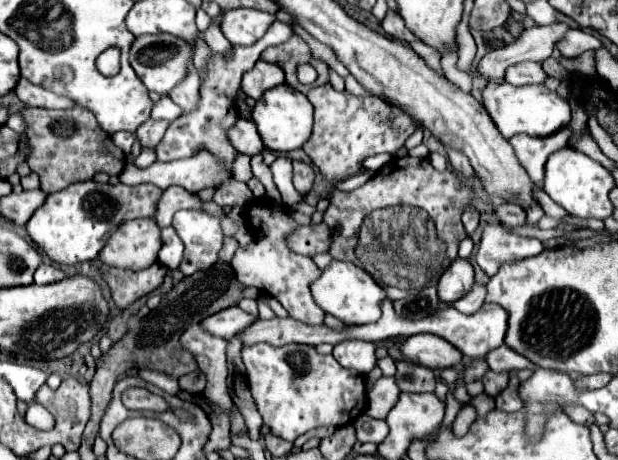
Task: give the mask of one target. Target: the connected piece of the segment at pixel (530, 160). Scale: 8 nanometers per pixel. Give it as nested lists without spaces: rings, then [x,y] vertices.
[[[563,127],[559,133],[553,133],[551,137],[513,135],[509,139],[519,163],[535,183],[543,181],[545,161],[549,159],[549,155],[567,147],[567,141],[569,141],[569,127]]]

